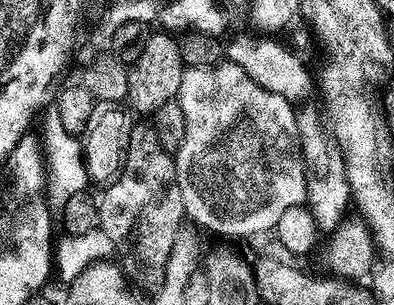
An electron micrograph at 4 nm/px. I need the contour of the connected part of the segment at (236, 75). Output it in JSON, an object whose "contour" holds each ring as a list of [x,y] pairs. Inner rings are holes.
{"contour":[[[221,62],[215,68],[185,68],[182,74],[183,88],[242,88],[242,118],[240,118],[240,128],[236,128],[236,136],[232,136],[232,140],[228,140],[228,144],[220,144],[220,148],[216,148],[216,152],[208,152],[208,156],[216,156],[216,160],[208,160],[208,156],[200,156],[200,160],[196,160],[196,168],[192,168],[192,172],[184,172],[184,176],[180,176],[178,182],[178,190],[184,188],[184,197],[182,197],[182,206],[184,207],[185,217],[193,225],[201,224],[208,232],[217,232],[220,236],[256,236],[259,232],[271,233],[276,227],[278,218],[282,218],[282,214],[286,214],[286,210],[301,207],[308,198],[308,183],[306,182],[306,170],[304,169],[304,154],[300,148],[300,135],[298,134],[298,126],[296,118],[297,109],[294,110],[293,101],[282,98],[280,94],[271,94],[268,90],[262,88],[258,82],[251,80],[250,76],[240,68],[229,62]],[[247,136],[252,140],[252,146],[248,146]]]}

